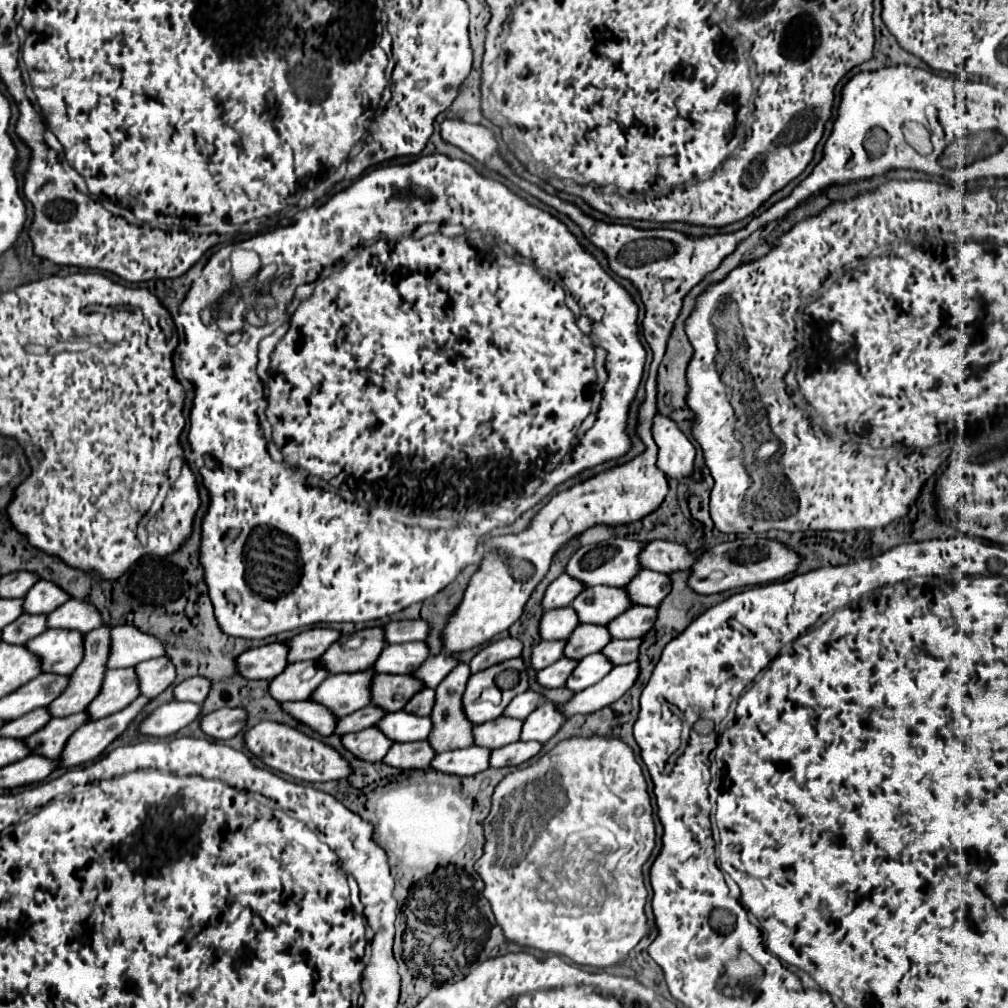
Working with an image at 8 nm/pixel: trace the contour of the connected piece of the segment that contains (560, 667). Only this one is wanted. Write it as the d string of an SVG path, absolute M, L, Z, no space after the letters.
M560 658L558 662L554 662L552 666L544 668L538 672L538 682L546 688L560 688L566 684L566 680L570 678L572 670L576 668L576 660L572 658Z

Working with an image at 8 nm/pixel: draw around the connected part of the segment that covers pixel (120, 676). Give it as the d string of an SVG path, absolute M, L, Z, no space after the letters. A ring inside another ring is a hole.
M134 668L108 670L104 678L104 690L100 692L100 698L94 698L92 706L88 706L88 712L92 720L98 720L114 712L120 712L138 696L140 696L140 688Z

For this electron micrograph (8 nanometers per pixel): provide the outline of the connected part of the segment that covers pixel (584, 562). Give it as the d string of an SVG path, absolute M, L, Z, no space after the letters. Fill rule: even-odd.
M610 538L610 540L600 542L600 544L582 546L572 554L572 558L566 566L566 574L570 574L576 580L582 580L588 586L596 586L596 584L626 586L642 570L640 552L644 550L646 544L648 542L630 540L630 538Z

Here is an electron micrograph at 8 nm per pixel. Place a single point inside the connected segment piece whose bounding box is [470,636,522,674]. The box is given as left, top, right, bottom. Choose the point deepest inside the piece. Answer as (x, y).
(499, 650)

